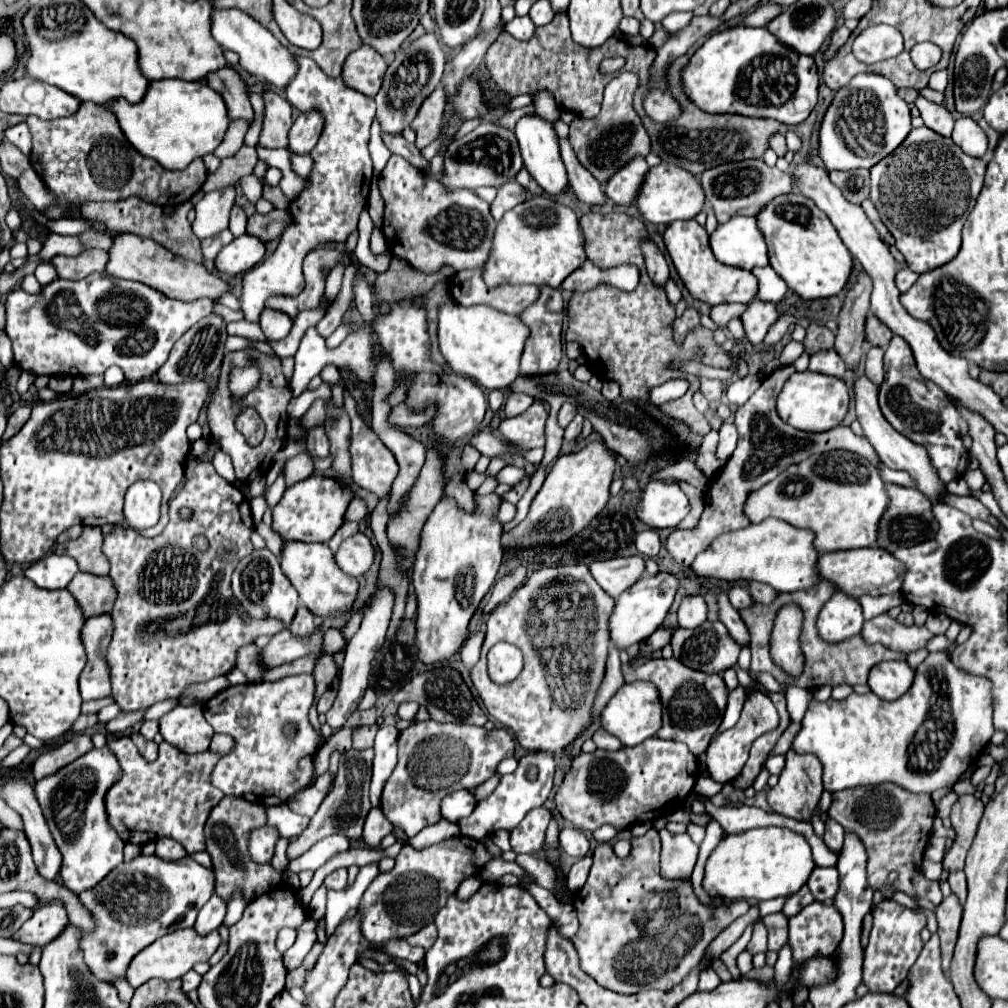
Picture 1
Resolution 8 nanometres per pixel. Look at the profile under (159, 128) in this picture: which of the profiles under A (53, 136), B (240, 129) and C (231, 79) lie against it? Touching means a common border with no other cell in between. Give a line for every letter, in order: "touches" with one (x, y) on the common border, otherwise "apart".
A: touches (139, 151)
B: touches (223, 137)
C: touches (221, 98)

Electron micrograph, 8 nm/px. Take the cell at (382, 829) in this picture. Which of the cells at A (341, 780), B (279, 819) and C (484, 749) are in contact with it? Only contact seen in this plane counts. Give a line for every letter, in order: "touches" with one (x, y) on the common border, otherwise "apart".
A: touches (363, 824)
B: apart
C: touches (386, 816)

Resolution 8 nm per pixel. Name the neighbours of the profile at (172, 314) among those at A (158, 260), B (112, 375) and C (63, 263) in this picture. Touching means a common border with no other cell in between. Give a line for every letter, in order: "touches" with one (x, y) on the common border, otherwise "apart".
A: touches (158, 290)
B: touches (120, 369)
C: touches (80, 278)

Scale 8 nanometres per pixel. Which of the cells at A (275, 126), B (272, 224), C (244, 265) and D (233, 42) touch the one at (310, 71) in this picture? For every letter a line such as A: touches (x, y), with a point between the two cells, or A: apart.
A: touches (289, 101)
B: touches (288, 224)
C: touches (255, 265)
D: touches (295, 75)

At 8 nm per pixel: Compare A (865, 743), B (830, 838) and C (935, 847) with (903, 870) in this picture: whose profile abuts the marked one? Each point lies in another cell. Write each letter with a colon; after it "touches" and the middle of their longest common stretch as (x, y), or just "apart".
A: touches (882, 782)
B: touches (842, 826)
C: touches (926, 846)

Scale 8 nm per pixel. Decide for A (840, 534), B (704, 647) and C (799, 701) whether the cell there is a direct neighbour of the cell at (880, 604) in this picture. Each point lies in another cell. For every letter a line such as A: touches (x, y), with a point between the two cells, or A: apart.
A: apart
B: apart
C: apart

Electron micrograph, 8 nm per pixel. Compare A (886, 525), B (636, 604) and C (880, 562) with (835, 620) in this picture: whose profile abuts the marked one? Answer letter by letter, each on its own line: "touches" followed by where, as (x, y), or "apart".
A: apart
B: apart
C: touches (847, 594)

